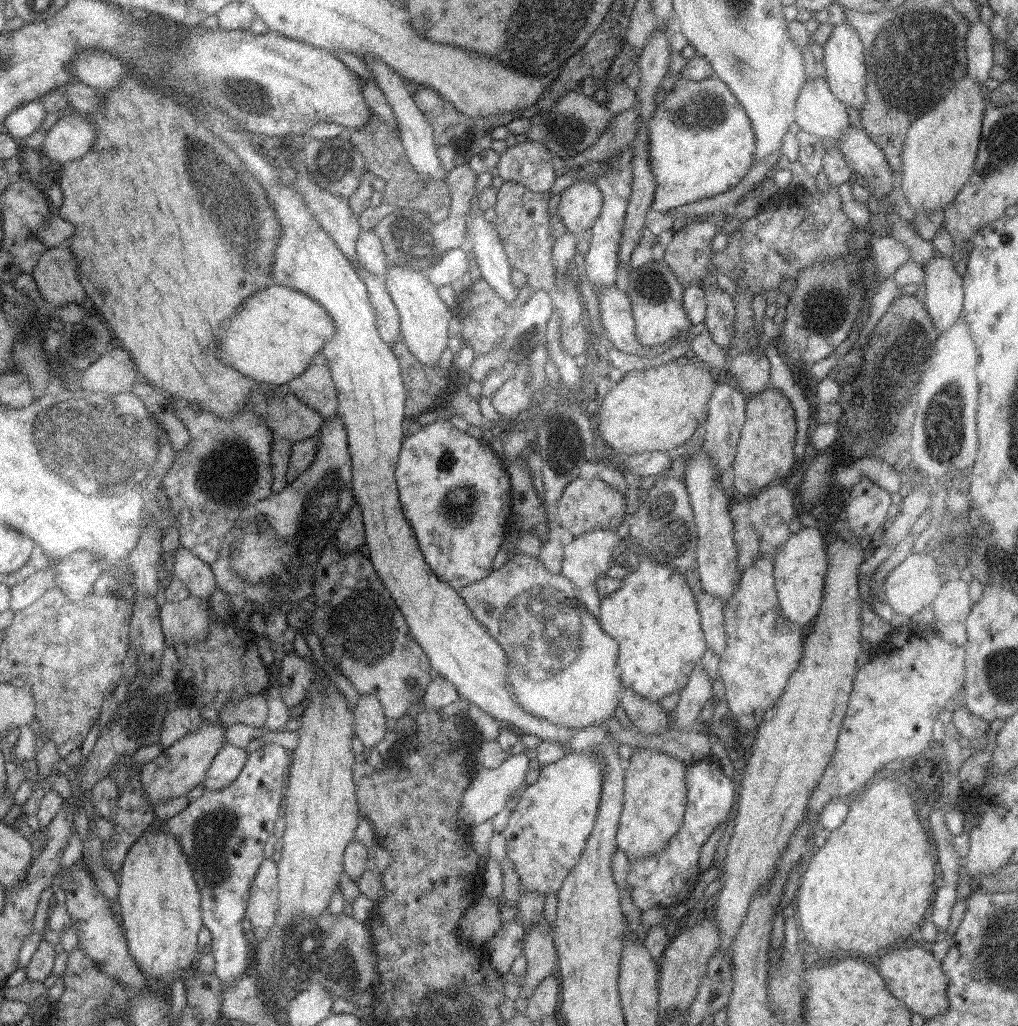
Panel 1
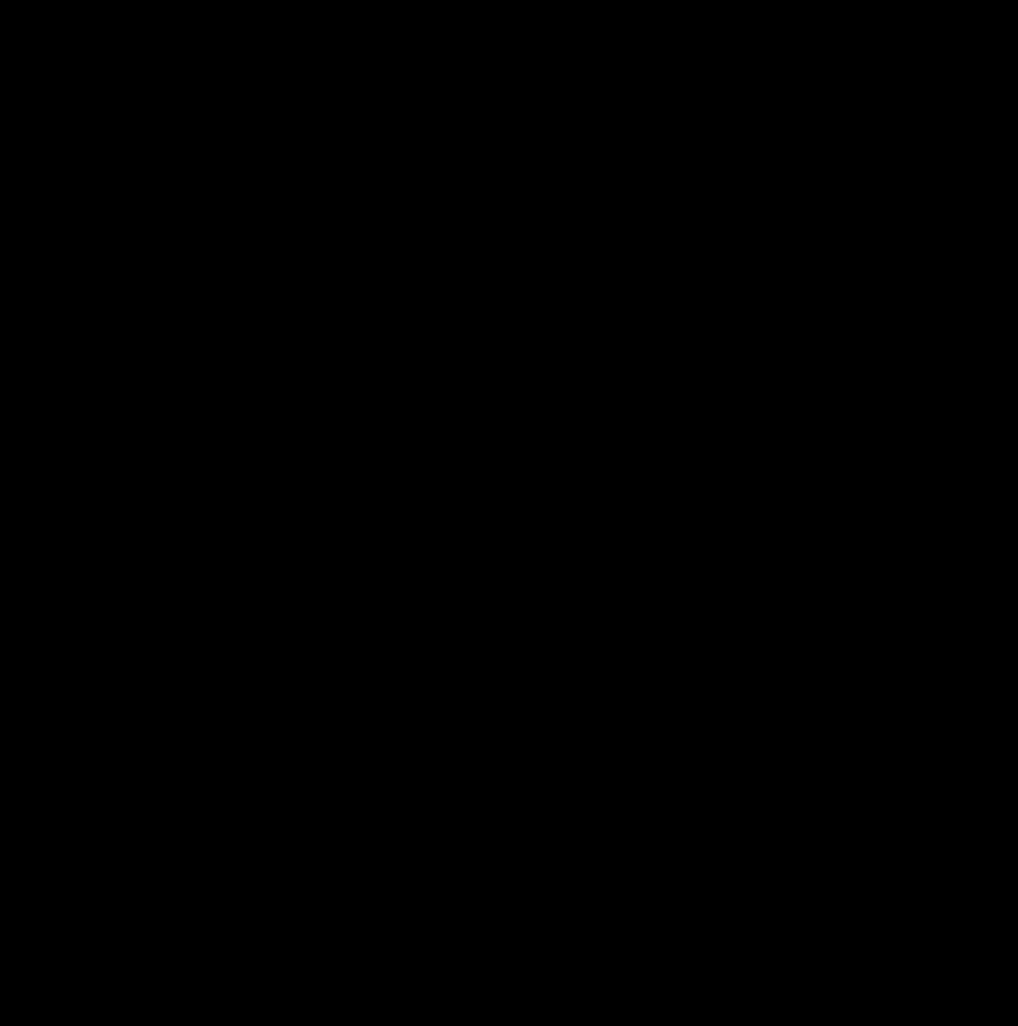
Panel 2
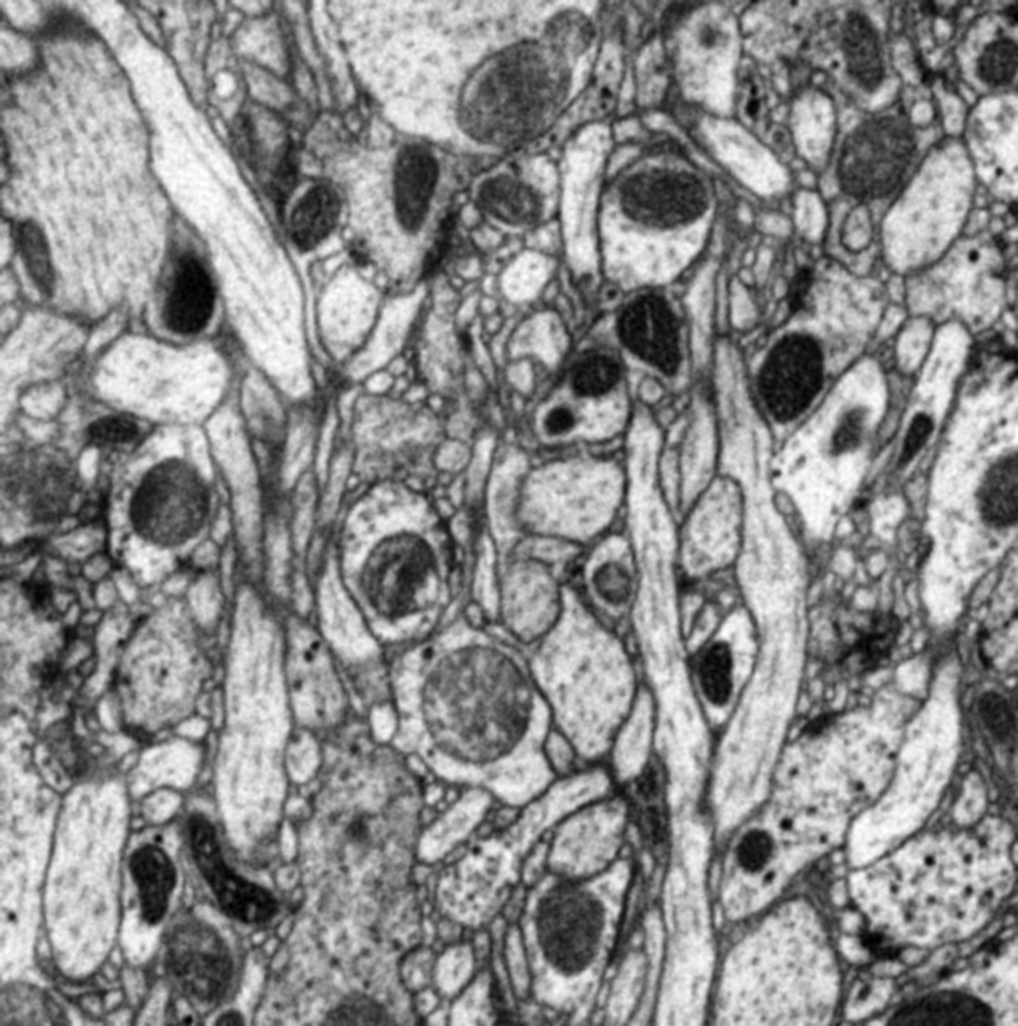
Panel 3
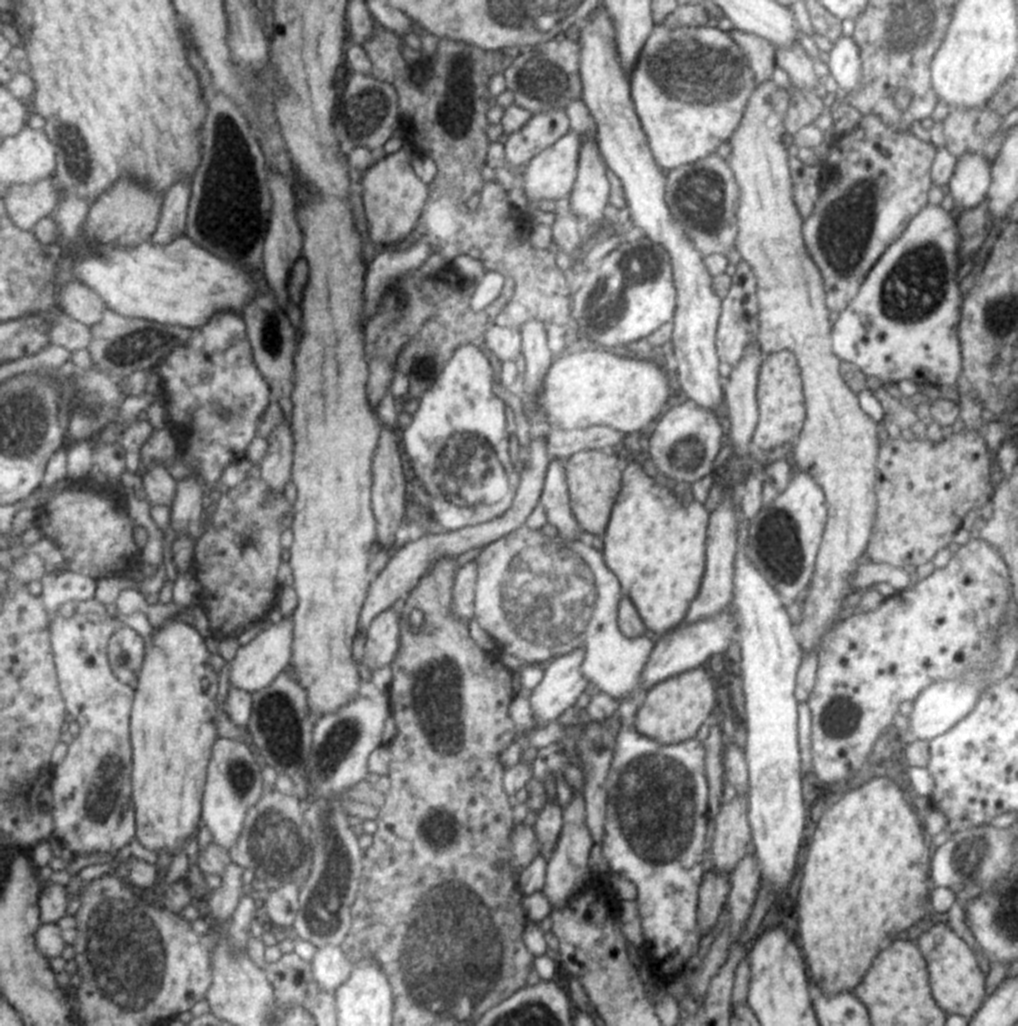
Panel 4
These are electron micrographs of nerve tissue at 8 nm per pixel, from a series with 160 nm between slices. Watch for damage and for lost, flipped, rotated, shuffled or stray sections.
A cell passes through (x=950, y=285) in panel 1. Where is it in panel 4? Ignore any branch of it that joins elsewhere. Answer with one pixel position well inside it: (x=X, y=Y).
(x=970, y=183)

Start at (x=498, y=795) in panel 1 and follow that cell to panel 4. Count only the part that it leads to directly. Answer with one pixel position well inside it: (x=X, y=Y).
(x=563, y=682)

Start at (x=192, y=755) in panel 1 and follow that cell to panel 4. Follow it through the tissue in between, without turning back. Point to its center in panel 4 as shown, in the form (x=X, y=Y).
(x=256, y=666)

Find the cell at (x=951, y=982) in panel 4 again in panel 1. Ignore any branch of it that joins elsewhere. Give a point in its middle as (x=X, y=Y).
(x=913, y=974)

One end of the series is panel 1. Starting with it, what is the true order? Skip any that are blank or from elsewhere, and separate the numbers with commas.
1, 3, 4

